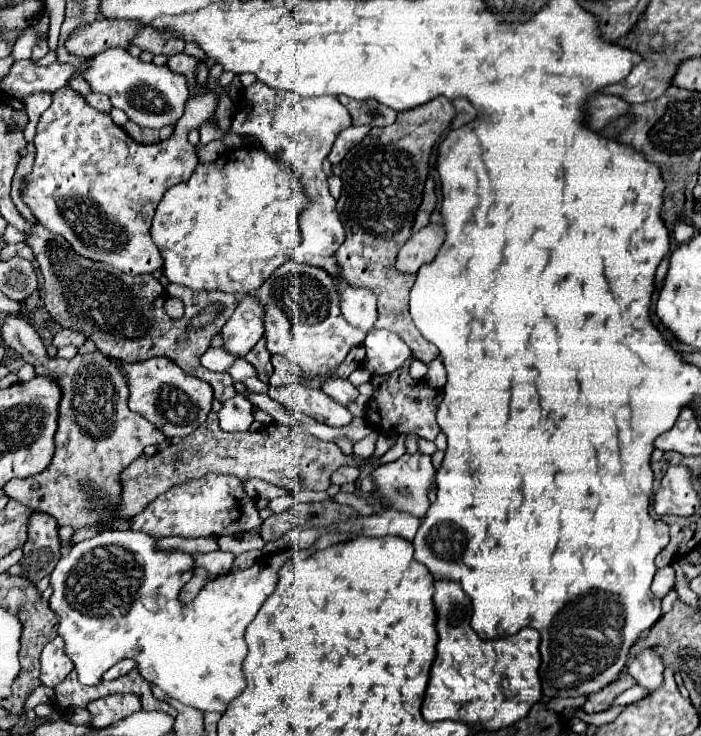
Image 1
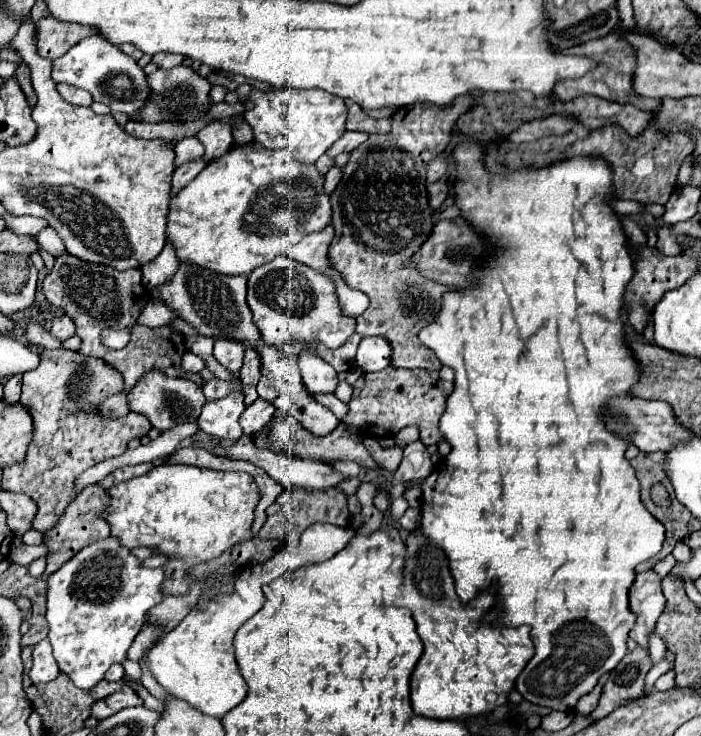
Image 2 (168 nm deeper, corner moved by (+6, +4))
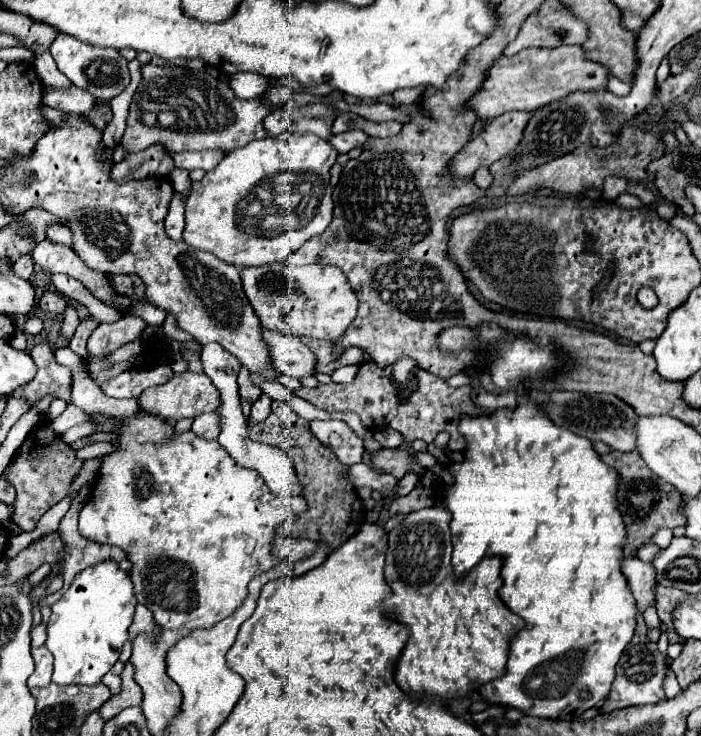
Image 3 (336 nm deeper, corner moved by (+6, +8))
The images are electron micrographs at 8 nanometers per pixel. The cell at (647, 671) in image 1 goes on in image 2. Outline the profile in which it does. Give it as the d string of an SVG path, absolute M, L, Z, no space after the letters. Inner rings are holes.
M655 571L637 573L629 589L629 605L631 605L631 611L637 615L637 623L631 629L629 637L635 639L641 647L647 647L649 631L655 627L665 607L661 577Z

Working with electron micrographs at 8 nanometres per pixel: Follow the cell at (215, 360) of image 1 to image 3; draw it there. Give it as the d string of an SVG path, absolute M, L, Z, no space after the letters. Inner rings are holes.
M159 363L159 365L153 365L153 367L125 371L125 373L117 375L115 379L107 381L101 389L109 397L135 397L137 399L143 393L143 389L165 383L171 377L173 377L171 365Z

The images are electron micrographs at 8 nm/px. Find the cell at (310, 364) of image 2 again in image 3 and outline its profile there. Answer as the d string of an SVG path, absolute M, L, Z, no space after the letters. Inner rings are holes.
M263 329L263 337L271 349L271 361L281 369L281 373L293 379L315 375L315 353L301 339L267 329Z

